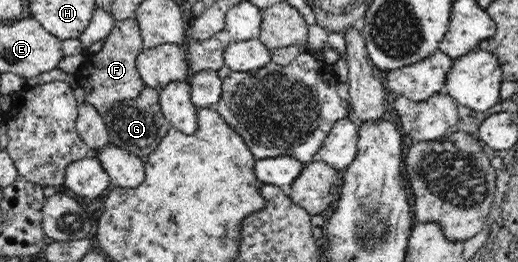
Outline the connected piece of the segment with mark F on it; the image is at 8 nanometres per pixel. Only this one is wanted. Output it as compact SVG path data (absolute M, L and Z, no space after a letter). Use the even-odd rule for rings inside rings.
M131 16L118 21L103 43L86 53L86 60L76 73L77 84L85 91L86 104L103 115L117 103L137 99L147 88L137 68L137 56L143 48L137 18Z

